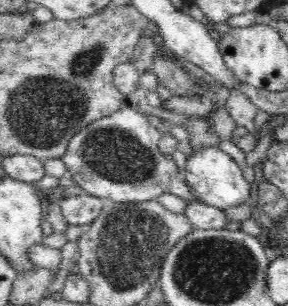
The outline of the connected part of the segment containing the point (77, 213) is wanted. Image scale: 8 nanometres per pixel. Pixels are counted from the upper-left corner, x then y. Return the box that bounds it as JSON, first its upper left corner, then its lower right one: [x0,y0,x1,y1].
[60,193,105,226]

